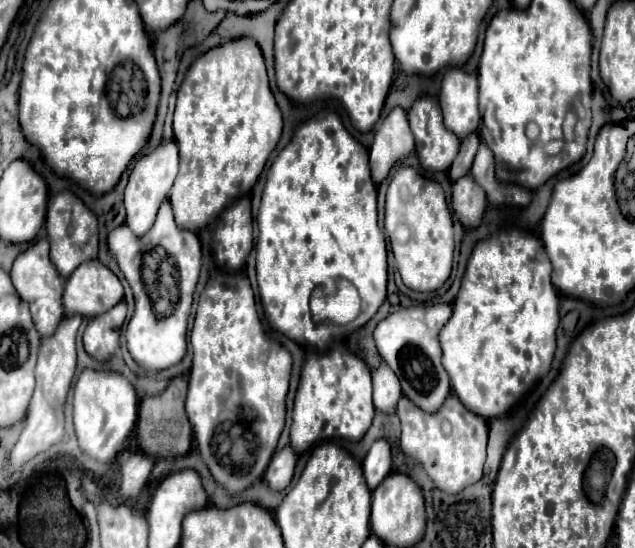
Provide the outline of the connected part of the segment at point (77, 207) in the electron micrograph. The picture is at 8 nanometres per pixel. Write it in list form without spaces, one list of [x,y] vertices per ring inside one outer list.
[[[60,191],[50,197],[46,231],[50,241],[50,259],[62,277],[68,277],[68,273],[72,273],[80,261],[94,259],[98,255],[98,219],[84,205],[84,201],[70,191]]]

